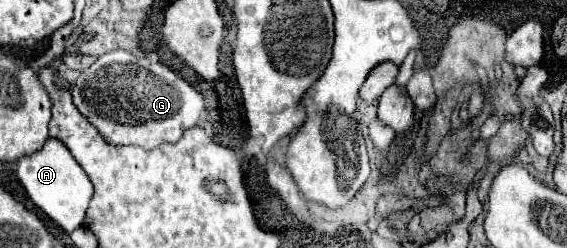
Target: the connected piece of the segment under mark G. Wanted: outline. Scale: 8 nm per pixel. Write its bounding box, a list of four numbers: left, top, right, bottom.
[71,51,203,149]

